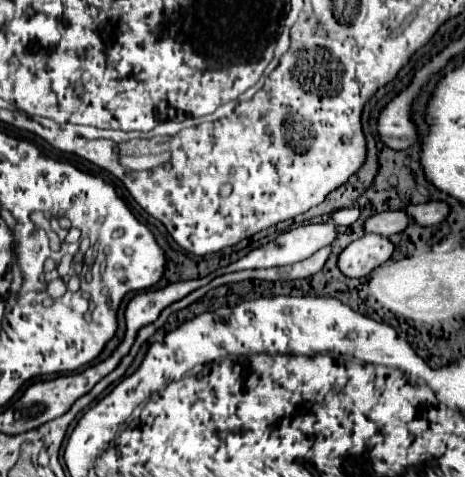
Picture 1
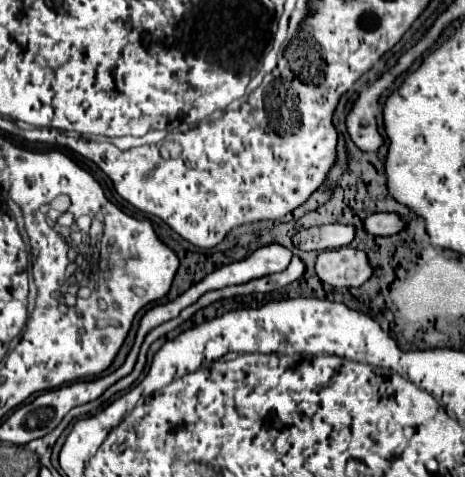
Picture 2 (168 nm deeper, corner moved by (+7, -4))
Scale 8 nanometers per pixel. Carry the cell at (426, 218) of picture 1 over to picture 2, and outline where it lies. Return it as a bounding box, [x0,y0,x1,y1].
[364,213,406,235]

